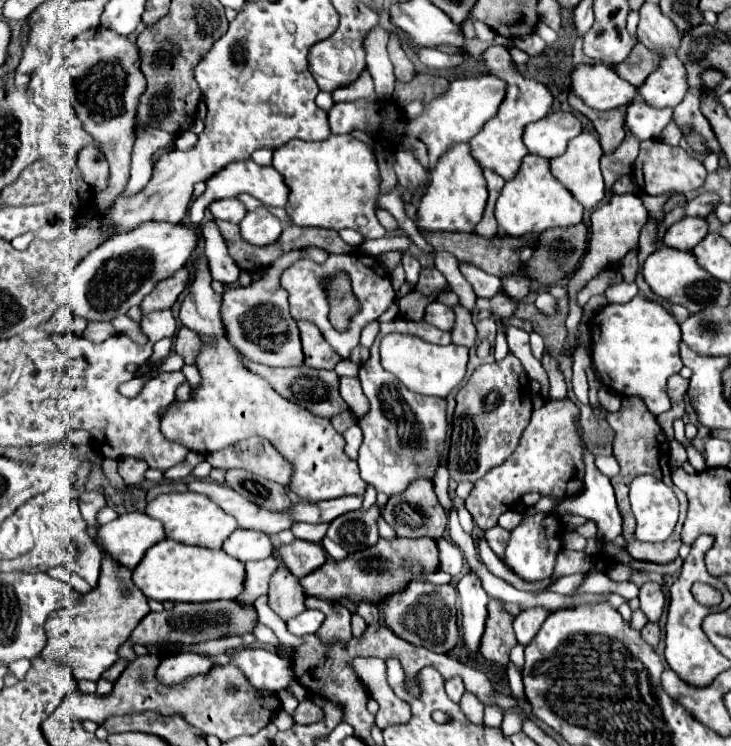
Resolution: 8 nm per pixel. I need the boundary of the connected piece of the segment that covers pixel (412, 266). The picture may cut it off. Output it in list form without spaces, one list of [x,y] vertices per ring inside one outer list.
[[[404,254],[404,270],[406,270],[406,282],[410,282],[412,286],[418,282],[418,274],[420,274],[420,264],[412,254]]]

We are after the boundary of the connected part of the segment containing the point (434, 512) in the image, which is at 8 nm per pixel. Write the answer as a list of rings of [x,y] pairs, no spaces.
[[[428,478],[412,480],[412,484],[408,484],[408,488],[404,492],[390,496],[386,506],[382,508],[382,518],[396,530],[396,534],[400,538],[428,536],[428,538],[438,540],[444,534],[446,524],[448,524],[448,512],[438,502],[438,496],[434,492],[434,484]]]

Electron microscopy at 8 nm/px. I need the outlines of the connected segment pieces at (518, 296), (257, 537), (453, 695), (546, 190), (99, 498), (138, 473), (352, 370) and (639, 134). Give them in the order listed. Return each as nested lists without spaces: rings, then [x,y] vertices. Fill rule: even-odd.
[[[508,276],[508,278],[502,278],[502,284],[504,284],[506,294],[508,294],[514,302],[526,298],[526,294],[528,294],[528,290],[530,290],[530,280],[524,278],[524,276]]]
[[[234,530],[222,550],[236,560],[262,560],[272,556],[274,544],[268,534],[256,530]]]
[[[458,676],[446,680],[446,694],[448,694],[448,698],[450,698],[452,702],[460,704],[460,698],[462,698],[462,694],[464,694],[464,684],[462,684],[462,680],[460,680]]]
[[[528,154],[522,164],[518,174],[504,184],[500,198],[496,202],[494,216],[498,220],[500,230],[504,230],[508,236],[524,236],[524,234],[540,234],[548,228],[556,226],[572,226],[582,220],[584,208],[576,204],[572,194],[558,184],[554,176],[550,176],[550,162],[546,158]]]
[[[86,490],[82,492],[80,496],[80,510],[82,510],[82,518],[92,524],[92,526],[98,526],[96,522],[96,512],[100,508],[106,506],[106,500],[104,500],[104,494],[102,492],[96,492],[96,490]]]
[[[124,456],[118,460],[118,472],[124,478],[126,486],[136,486],[144,480],[144,472],[148,470],[148,464],[140,458],[132,458],[132,456]]]
[[[343,359],[335,366],[336,373],[341,376],[355,377],[358,375],[359,366],[350,359]]]
[[[636,98],[628,106],[626,126],[638,140],[652,140],[656,138],[664,126],[672,120],[672,108],[652,108]]]

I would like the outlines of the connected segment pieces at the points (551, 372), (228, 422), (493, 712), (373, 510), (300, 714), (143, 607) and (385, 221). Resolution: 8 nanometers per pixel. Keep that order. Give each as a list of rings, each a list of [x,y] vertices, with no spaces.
[[[550,356],[542,358],[542,366],[548,370],[548,378],[550,378],[550,398],[552,400],[564,400],[566,398],[566,384],[562,374],[558,372],[558,364],[556,360],[552,360]]]
[[[196,258],[192,268],[194,280],[190,282],[190,292],[182,302],[180,320],[184,326],[196,330],[204,340],[204,348],[196,362],[196,368],[202,374],[202,386],[190,396],[188,402],[170,408],[164,414],[164,438],[180,442],[194,452],[212,454],[238,444],[240,440],[260,436],[266,438],[282,454],[282,458],[294,466],[288,488],[302,500],[316,504],[348,494],[364,494],[366,482],[360,478],[358,464],[346,456],[344,436],[332,428],[330,420],[314,416],[306,408],[284,400],[266,380],[248,372],[240,364],[240,354],[226,340],[220,324],[222,296],[210,286],[212,276],[206,258]]]
[[[488,706],[486,712],[484,712],[484,724],[488,728],[500,728],[500,724],[502,724],[502,712],[500,712],[500,708]]]
[[[372,504],[368,510],[346,512],[330,522],[326,536],[346,548],[346,552],[360,552],[360,548],[370,548],[378,542],[378,518],[378,504]]]
[[[304,700],[298,704],[296,712],[294,712],[294,722],[302,722],[302,724],[316,724],[324,720],[324,710],[314,704],[312,700]]]
[[[102,556],[102,572],[98,586],[82,596],[82,602],[74,608],[54,610],[46,620],[48,644],[42,658],[56,660],[68,666],[76,680],[98,680],[104,670],[108,670],[116,660],[116,650],[124,644],[136,624],[150,612],[148,598],[132,584],[132,570],[120,568],[108,556]]]
[[[376,206],[376,216],[378,216],[380,224],[382,224],[386,230],[394,230],[394,228],[398,228],[398,222],[396,222],[396,218],[394,218],[390,212],[386,212],[384,208]]]

